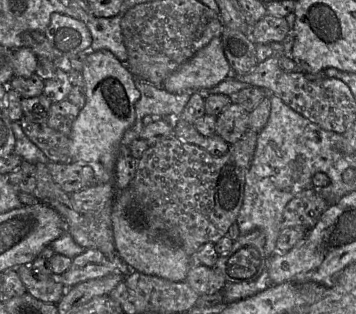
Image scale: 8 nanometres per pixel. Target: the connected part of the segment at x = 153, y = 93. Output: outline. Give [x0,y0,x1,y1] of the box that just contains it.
[121,77,194,146]

